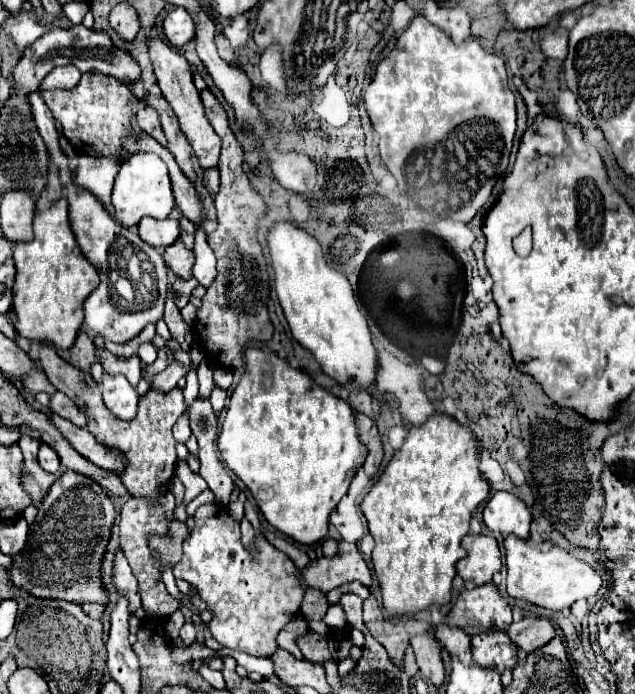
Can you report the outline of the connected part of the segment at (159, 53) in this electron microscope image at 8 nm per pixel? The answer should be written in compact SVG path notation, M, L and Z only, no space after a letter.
M152 38L150 40L150 60L154 64L154 74L158 78L158 86L164 94L164 98L170 102L172 110L176 112L178 116L178 122L180 122L180 128L182 132L186 134L188 142L192 144L192 150L200 162L200 166L204 170L208 168L218 168L218 156L220 156L220 136L214 134L210 122L206 120L204 116L204 106L202 106L202 100L200 100L200 94L192 82L192 72L190 72L190 64L188 60L178 54L172 46L168 46L166 42L162 42L160 38Z

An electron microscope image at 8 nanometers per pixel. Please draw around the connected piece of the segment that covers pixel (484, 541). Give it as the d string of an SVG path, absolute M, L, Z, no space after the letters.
M464 536L462 548L468 552L466 558L456 562L458 576L474 586L492 582L492 576L502 568L502 554L498 542L492 536Z

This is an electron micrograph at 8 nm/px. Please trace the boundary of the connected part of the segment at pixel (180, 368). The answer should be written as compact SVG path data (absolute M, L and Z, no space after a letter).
M174 361L164 372L156 374L156 376L150 380L150 388L160 390L160 392L170 392L172 388L176 388L178 380L184 378L192 368L196 368L192 362L190 362L188 366L184 366L184 364Z

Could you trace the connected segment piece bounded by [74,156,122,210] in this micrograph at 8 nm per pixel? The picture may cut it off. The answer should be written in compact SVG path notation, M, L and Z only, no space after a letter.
M80 156L78 170L74 170L74 178L82 188L94 190L106 210L110 210L110 192L114 184L114 176L120 170L120 158L94 158L94 156Z

